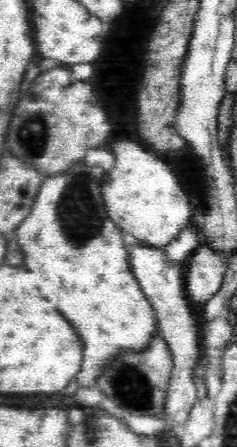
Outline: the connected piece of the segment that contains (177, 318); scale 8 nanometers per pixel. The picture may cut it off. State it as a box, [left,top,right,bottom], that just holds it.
[128,241,201,426]

